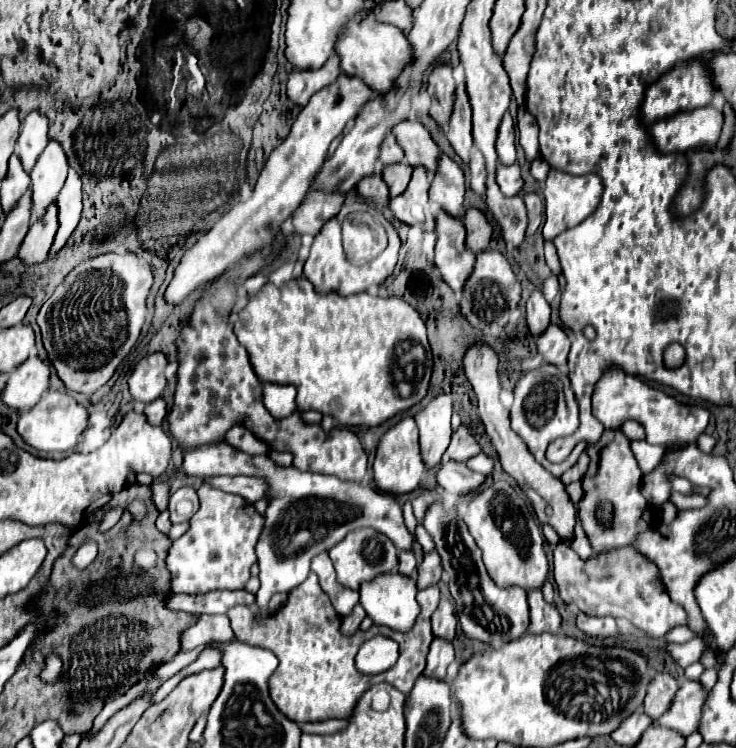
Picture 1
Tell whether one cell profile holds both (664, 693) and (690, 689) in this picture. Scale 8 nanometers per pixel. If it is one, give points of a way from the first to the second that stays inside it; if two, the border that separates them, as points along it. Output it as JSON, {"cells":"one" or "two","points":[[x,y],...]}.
{"cells":"two","points":[[654,720],[658,720],[665,712],[668,712],[672,701],[676,698],[676,693],[679,691],[680,683]]}

